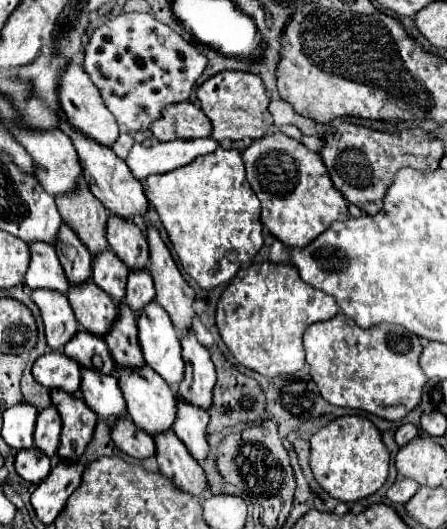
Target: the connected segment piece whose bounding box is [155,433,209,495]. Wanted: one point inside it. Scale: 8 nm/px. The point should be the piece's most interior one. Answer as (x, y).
(174, 462)

